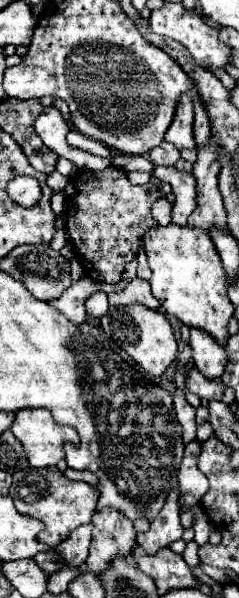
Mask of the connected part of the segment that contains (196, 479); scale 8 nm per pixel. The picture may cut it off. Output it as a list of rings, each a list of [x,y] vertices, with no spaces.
[[[198,439],[190,441],[184,451],[182,465],[178,469],[178,483],[180,483],[180,503],[182,505],[196,505],[204,491],[208,491],[208,479],[196,467],[198,457],[202,451],[202,443]]]

